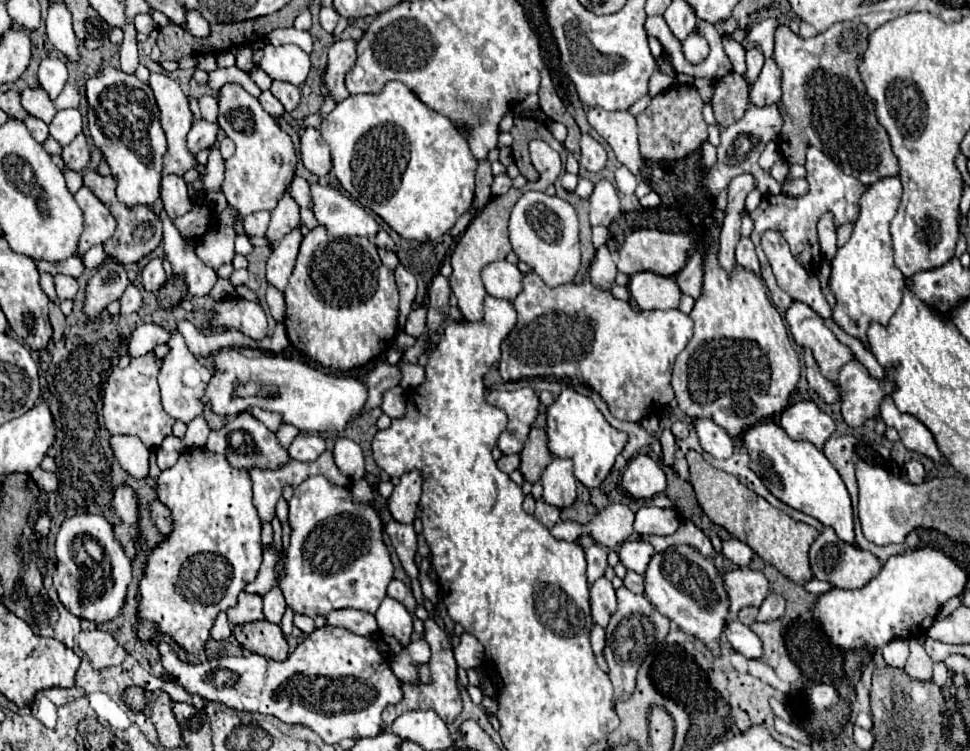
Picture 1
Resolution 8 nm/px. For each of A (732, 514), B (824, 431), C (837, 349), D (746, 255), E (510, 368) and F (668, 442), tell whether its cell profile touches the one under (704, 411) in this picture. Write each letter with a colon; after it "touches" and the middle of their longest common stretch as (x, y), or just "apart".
A: apart
B: touches (782, 409)
C: touches (787, 330)
D: touches (747, 270)
E: touches (681, 352)
F: apart

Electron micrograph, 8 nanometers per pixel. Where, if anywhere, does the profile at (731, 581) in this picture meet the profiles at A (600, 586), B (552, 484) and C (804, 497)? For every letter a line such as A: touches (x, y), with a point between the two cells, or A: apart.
A: apart
B: apart
C: apart

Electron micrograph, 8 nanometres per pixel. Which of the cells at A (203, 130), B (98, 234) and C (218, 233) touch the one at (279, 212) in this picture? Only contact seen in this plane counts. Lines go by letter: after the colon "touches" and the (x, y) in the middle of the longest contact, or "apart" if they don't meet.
A: apart
B: apart
C: apart

